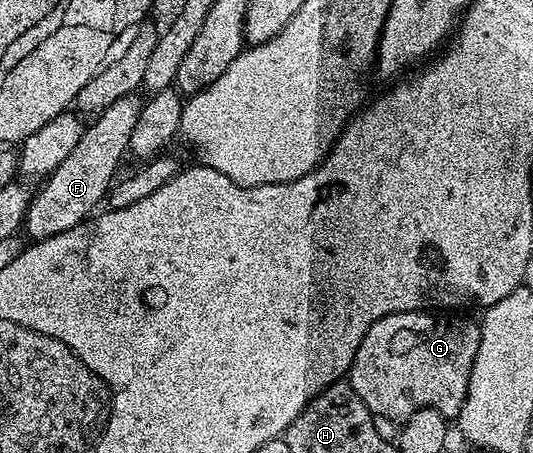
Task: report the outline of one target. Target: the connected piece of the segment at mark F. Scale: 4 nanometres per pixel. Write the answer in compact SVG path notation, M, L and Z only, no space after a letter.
M133 92L117 99L117 103L109 103L109 107L92 120L95 122L84 128L81 139L77 139L77 147L73 147L73 152L62 161L61 167L47 176L39 190L34 190L27 218L22 224L32 242L44 241L53 235L61 235L61 231L77 227L104 204L108 190L116 180L115 172L131 147L133 126L137 123L137 115L141 115L144 103L144 98L139 96L138 92Z

